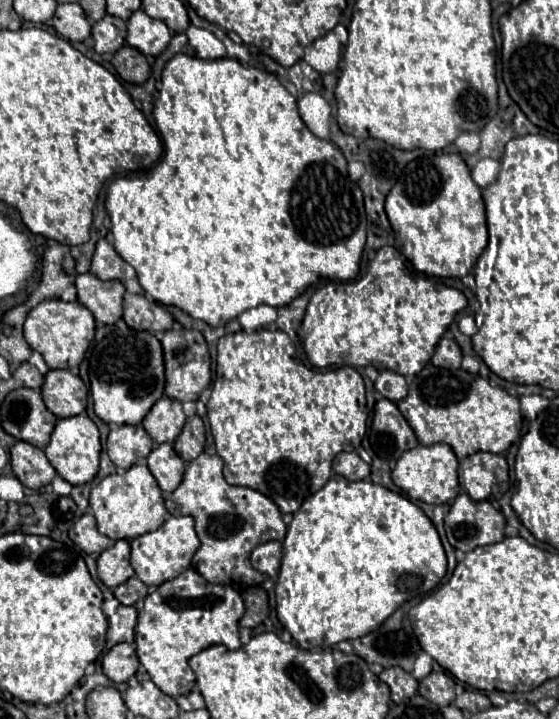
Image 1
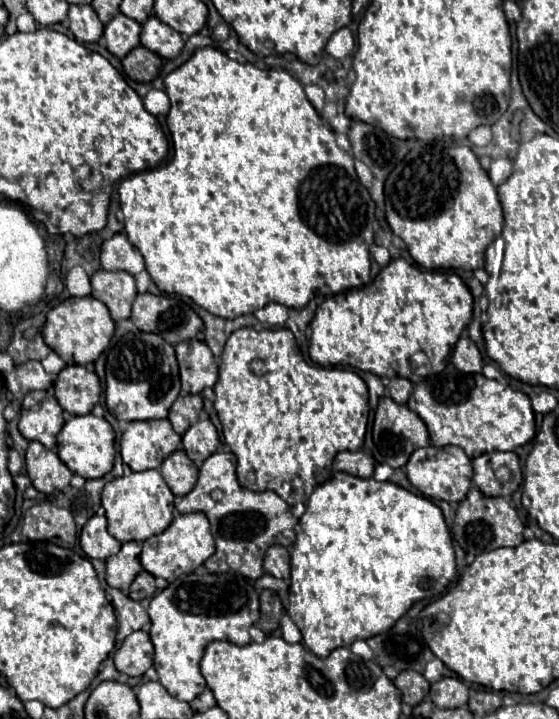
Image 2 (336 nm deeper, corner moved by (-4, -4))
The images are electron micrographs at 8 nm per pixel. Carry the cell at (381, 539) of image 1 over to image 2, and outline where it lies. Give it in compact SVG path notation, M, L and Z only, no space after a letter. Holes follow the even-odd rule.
M335 472L327 482L319 484L309 502L307 510L301 516L299 524L295 526L296 540L290 552L290 586L289 586L289 608L287 614L291 620L297 624L297 628L303 634L303 644L315 652L315 656L329 656L331 650L335 648L349 648L355 640L369 640L371 636L377 636L379 632L387 632L415 602L423 598L433 598L446 592L451 580L455 578L457 566L455 566L455 552L451 544L450 530L443 520L443 512L439 506L435 506L431 500L425 496L417 496L393 482L377 482L375 478L357 478L357 476L347 476L345 472Z

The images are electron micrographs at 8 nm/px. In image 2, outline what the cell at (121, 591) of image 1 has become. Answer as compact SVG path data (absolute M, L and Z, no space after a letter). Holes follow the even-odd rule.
M141 570L137 574L137 578L133 580L131 588L129 588L129 596L133 600L143 600L143 598L153 598L155 596L155 578L147 572L147 570Z

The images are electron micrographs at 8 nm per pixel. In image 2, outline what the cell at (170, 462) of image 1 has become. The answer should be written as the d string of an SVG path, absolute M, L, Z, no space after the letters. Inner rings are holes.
M175 450L159 468L167 486L175 496L185 496L197 482L197 466L187 458L183 450Z

